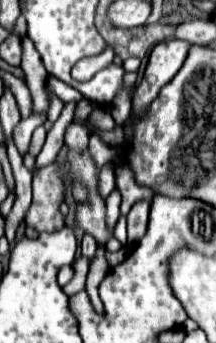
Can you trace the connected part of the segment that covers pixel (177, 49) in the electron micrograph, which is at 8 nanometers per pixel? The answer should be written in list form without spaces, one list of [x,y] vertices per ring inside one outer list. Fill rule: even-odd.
[[[163,41],[161,45],[155,45],[153,55],[149,55],[145,75],[133,95],[133,115],[145,113],[147,105],[157,97],[161,87],[167,85],[181,69],[187,51],[187,41]]]

